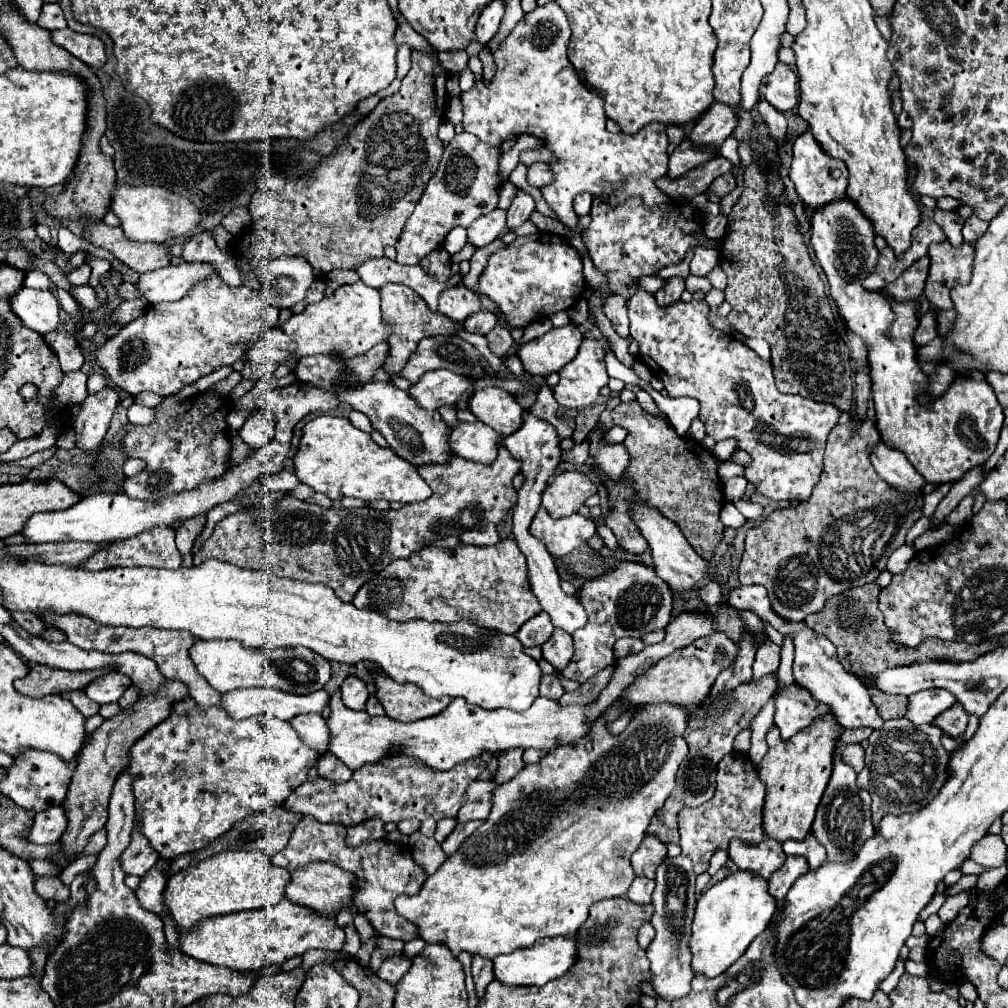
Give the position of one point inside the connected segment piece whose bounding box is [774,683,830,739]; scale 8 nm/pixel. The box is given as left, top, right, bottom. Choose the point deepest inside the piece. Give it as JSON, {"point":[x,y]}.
{"point":[795,708]}

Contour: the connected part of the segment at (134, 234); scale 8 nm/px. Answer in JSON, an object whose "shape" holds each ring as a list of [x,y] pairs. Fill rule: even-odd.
{"shape":[[[116,181],[108,209],[120,219],[126,237],[134,241],[168,241],[192,231],[200,223],[200,213],[186,197],[170,193],[158,185],[126,185]]]}

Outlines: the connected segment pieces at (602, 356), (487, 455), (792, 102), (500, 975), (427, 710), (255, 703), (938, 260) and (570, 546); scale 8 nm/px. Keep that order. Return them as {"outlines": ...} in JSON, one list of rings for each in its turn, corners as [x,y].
{"outlines":[[[[584,337],[578,349],[578,355],[558,371],[560,383],[554,387],[554,397],[562,407],[568,409],[586,409],[596,403],[600,397],[600,389],[608,385],[608,371],[606,371],[606,351],[610,351],[610,341],[608,337],[602,339],[592,339]]],[[[460,421],[456,427],[452,427],[448,443],[452,451],[464,459],[492,463],[496,459],[496,451],[500,443],[498,437],[500,435],[494,429],[490,429],[480,421],[474,423]]],[[[778,63],[774,73],[762,79],[760,95],[782,113],[794,109],[800,101],[800,89],[798,89],[798,77],[792,71],[792,67],[786,63]]],[[[544,937],[532,947],[516,949],[510,955],[494,957],[494,975],[506,985],[536,985],[542,987],[552,979],[558,979],[570,971],[578,961],[578,941],[576,937]]],[[[380,675],[376,677],[376,687],[376,697],[380,699],[386,715],[404,723],[432,717],[444,711],[452,701],[452,697],[426,697],[426,693],[422,693],[422,689],[418,689],[418,685],[414,683],[396,683],[394,679]]],[[[268,687],[238,689],[222,695],[220,705],[234,719],[254,717],[258,713],[268,713],[282,721],[290,721],[302,713],[322,713],[330,707],[330,695],[320,689],[310,695],[292,695]]],[[[948,241],[930,245],[930,273],[926,279],[924,295],[936,309],[954,309],[950,291],[956,285],[970,281],[970,267],[974,249],[970,245],[952,247]]],[[[540,507],[530,525],[530,533],[546,545],[552,557],[564,557],[596,533],[596,523],[580,513],[554,519],[544,507]]]]}

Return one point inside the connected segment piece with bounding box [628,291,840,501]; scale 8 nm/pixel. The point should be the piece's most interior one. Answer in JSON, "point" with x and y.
{"point":[736,389]}

